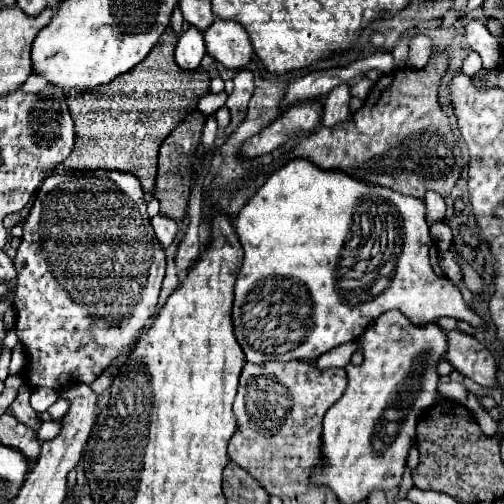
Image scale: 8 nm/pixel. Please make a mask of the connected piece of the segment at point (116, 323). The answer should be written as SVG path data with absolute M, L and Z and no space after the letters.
M118 174L110 178L114 184L114 190L110 192L40 192L24 222L24 236L14 258L18 270L14 304L16 332L20 342L28 348L28 360L22 374L28 378L26 384L30 388L48 386L64 390L82 382L92 384L112 364L120 350L130 348L132 340L150 324L150 318L156 312L166 254L152 232L138 178L132 174L124 176L122 182L118 182Z

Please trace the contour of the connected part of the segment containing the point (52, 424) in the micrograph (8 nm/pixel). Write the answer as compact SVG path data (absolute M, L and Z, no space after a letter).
M43 421L37 431L40 441L51 440L56 437L61 430L61 423L58 421Z

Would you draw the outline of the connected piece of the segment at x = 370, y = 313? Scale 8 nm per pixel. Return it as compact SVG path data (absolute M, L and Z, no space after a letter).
M290 160L284 164L280 170L270 174L270 178L264 182L264 186L248 200L248 204L240 210L238 218L234 220L234 228L238 234L238 240L244 250L244 260L242 268L238 272L238 280L234 286L234 306L232 306L232 324L234 324L234 334L238 344L244 350L244 356L248 362L268 362L268 360L278 360L278 362L288 362L288 360L316 360L324 352L346 344L354 342L372 320L376 320L382 312L386 310L400 310L412 324L426 324L432 320L438 320L442 316L452 316L458 320L464 320L472 324L474 328L486 328L486 322L466 306L462 300L460 290L444 276L440 264L438 264L438 248L430 236L430 230L426 226L426 204L424 200L412 198L412 196L402 196L398 192L392 192L390 188L380 188L380 186L368 186L360 180L354 180L346 176L344 172L326 172L316 168L308 160Z

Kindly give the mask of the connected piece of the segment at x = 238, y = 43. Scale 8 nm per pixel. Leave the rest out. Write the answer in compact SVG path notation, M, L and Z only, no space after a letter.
M216 18L212 28L204 30L208 54L226 68L240 68L252 60L252 44L244 28L232 20Z

